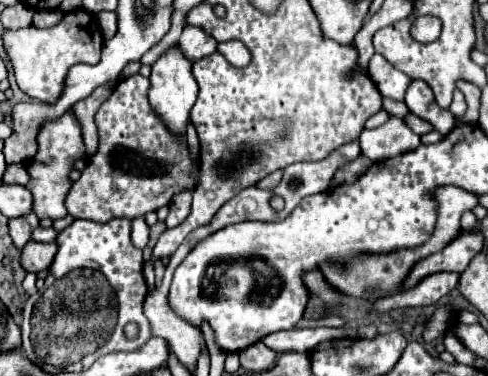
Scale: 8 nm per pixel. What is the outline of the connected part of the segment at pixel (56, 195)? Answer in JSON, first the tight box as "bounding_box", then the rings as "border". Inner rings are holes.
{"bounding_box":[25,113,85,219],"border":[[[65,113],[55,121],[43,123],[43,129],[37,135],[37,153],[27,163],[27,173],[31,179],[25,185],[33,195],[33,211],[39,219],[45,219],[45,217],[59,219],[67,215],[63,199],[71,189],[69,173],[73,171],[73,163],[83,155],[85,155],[85,145],[81,137],[81,127],[71,113]]]}

